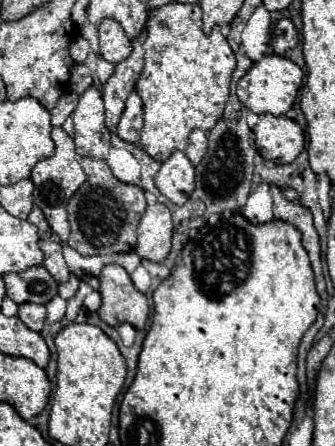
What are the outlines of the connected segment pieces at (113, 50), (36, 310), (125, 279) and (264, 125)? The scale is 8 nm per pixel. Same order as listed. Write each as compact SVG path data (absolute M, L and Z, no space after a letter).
M105 18L99 24L99 42L101 42L101 56L113 64L125 60L131 52L131 40L115 22L113 18Z
M25 302L19 306L19 318L35 332L41 332L45 328L45 306L43 304L33 304L33 302Z
M107 264L99 274L99 282L99 292L103 296L103 306L99 308L101 320L109 326L129 322L133 328L143 330L149 318L149 302L145 294L133 286L125 268Z
M261 114L255 130L257 150L265 160L275 164L293 162L305 148L305 134L301 126L285 116Z

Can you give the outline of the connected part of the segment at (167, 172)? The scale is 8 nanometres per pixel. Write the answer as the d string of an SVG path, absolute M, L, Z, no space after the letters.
M173 152L155 174L155 186L173 204L183 206L195 190L195 168L185 152Z

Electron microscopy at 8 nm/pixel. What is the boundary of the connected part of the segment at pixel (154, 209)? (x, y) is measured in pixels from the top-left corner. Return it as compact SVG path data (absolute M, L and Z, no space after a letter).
M159 202L149 204L137 232L137 254L151 262L165 262L173 240L173 220L169 208Z

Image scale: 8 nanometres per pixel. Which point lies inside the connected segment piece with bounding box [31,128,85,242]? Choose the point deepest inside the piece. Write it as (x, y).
(56, 179)

